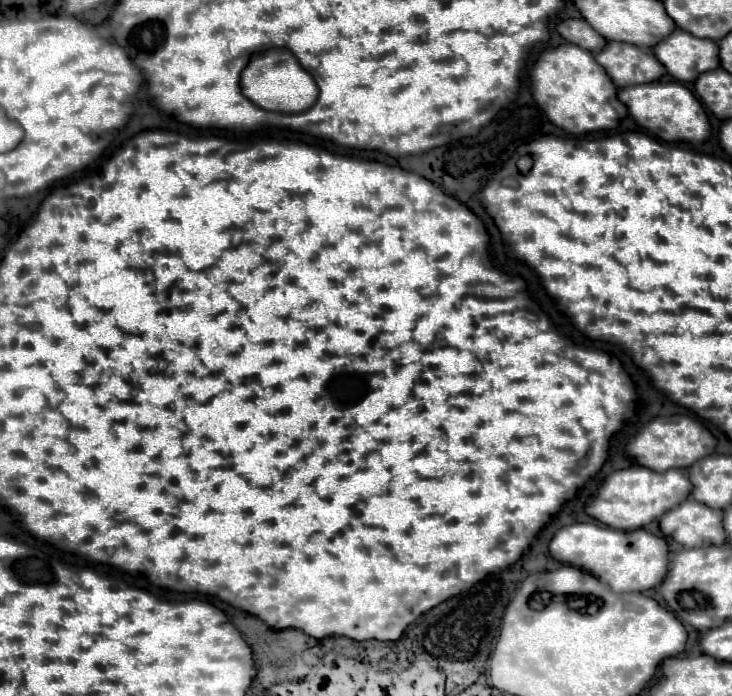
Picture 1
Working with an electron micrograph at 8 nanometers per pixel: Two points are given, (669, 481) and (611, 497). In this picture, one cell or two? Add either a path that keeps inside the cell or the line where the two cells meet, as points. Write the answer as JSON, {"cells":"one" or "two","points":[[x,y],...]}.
{"cells":"one","points":[[642,496],[609,492]]}

